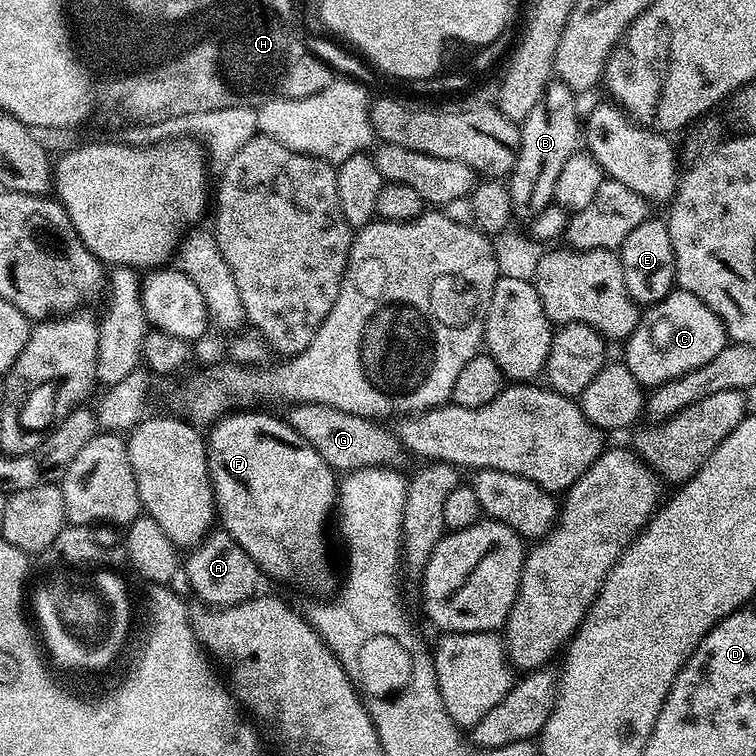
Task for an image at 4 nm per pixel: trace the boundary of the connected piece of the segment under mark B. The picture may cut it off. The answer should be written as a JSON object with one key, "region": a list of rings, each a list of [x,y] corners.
{"region":[[[558,78],[553,79],[546,86],[540,107],[520,124],[520,148],[506,180],[517,221],[531,222],[538,210],[546,210],[546,206],[553,203],[554,182],[558,182],[558,174],[562,174],[566,158],[577,152],[582,140],[582,112],[580,116],[576,100],[577,93],[570,86]]]}

